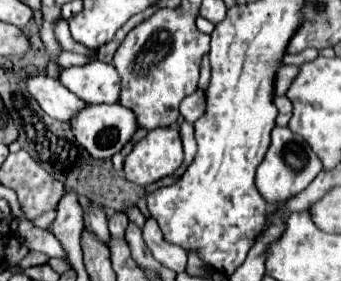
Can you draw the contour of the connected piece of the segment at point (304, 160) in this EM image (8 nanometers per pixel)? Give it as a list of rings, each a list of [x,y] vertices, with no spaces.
[[[275,126],[271,132],[271,144],[265,154],[265,160],[257,168],[255,186],[257,186],[259,194],[267,200],[267,204],[279,204],[279,202],[285,202],[285,200],[297,196],[299,192],[303,192],[319,172],[321,172],[321,166],[313,154],[313,150],[299,136],[291,134],[289,128]]]

